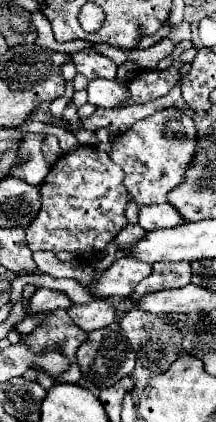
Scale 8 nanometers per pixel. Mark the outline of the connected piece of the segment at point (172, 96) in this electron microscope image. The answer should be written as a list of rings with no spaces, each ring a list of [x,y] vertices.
[[[177,84],[167,96],[151,100],[147,104],[131,104],[131,106],[123,106],[123,108],[97,108],[89,118],[81,118],[79,124],[91,132],[95,132],[99,128],[107,128],[113,134],[117,134],[117,132],[127,132],[133,126],[133,122],[143,120],[143,118],[147,118],[159,110],[171,108],[171,106],[183,110],[189,118],[193,118],[191,108],[185,104],[185,100],[181,96],[181,86]]]

